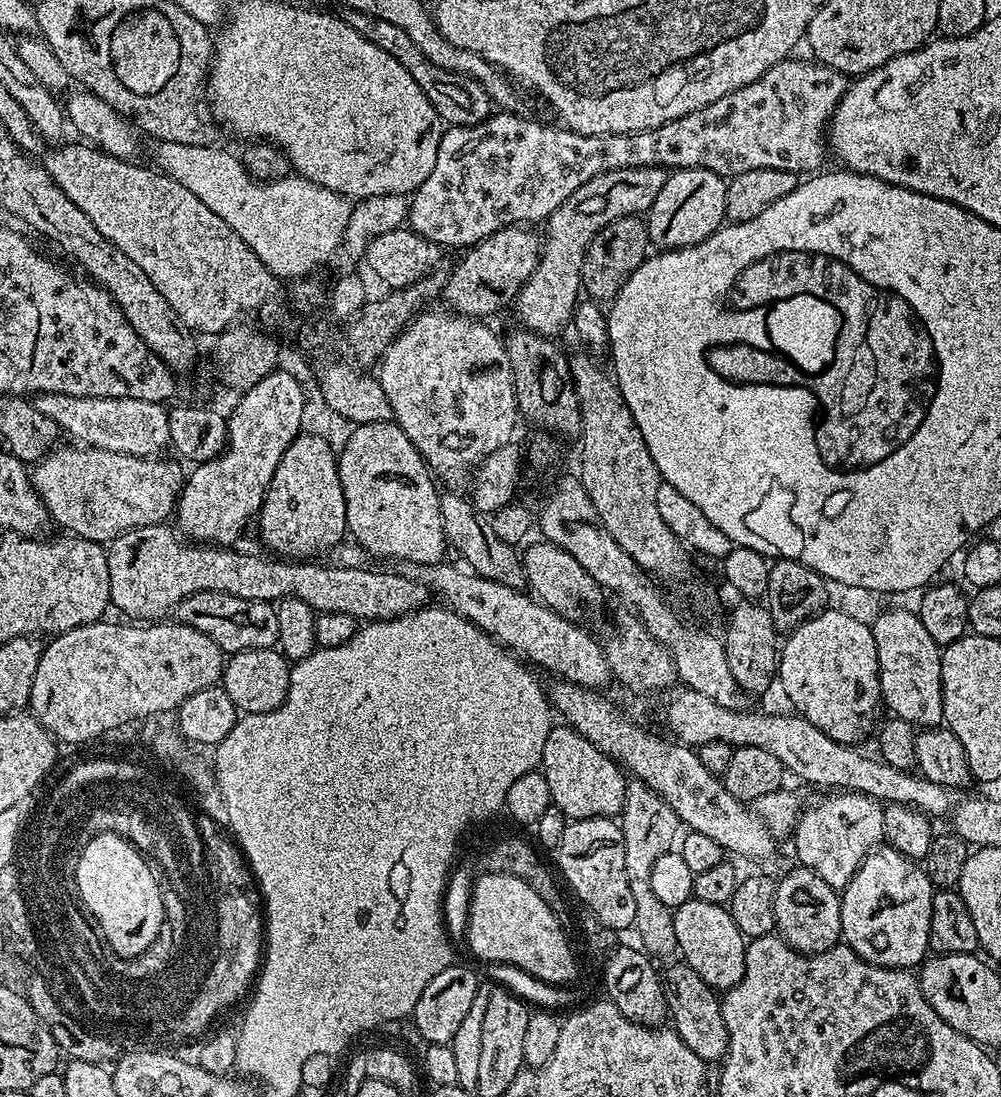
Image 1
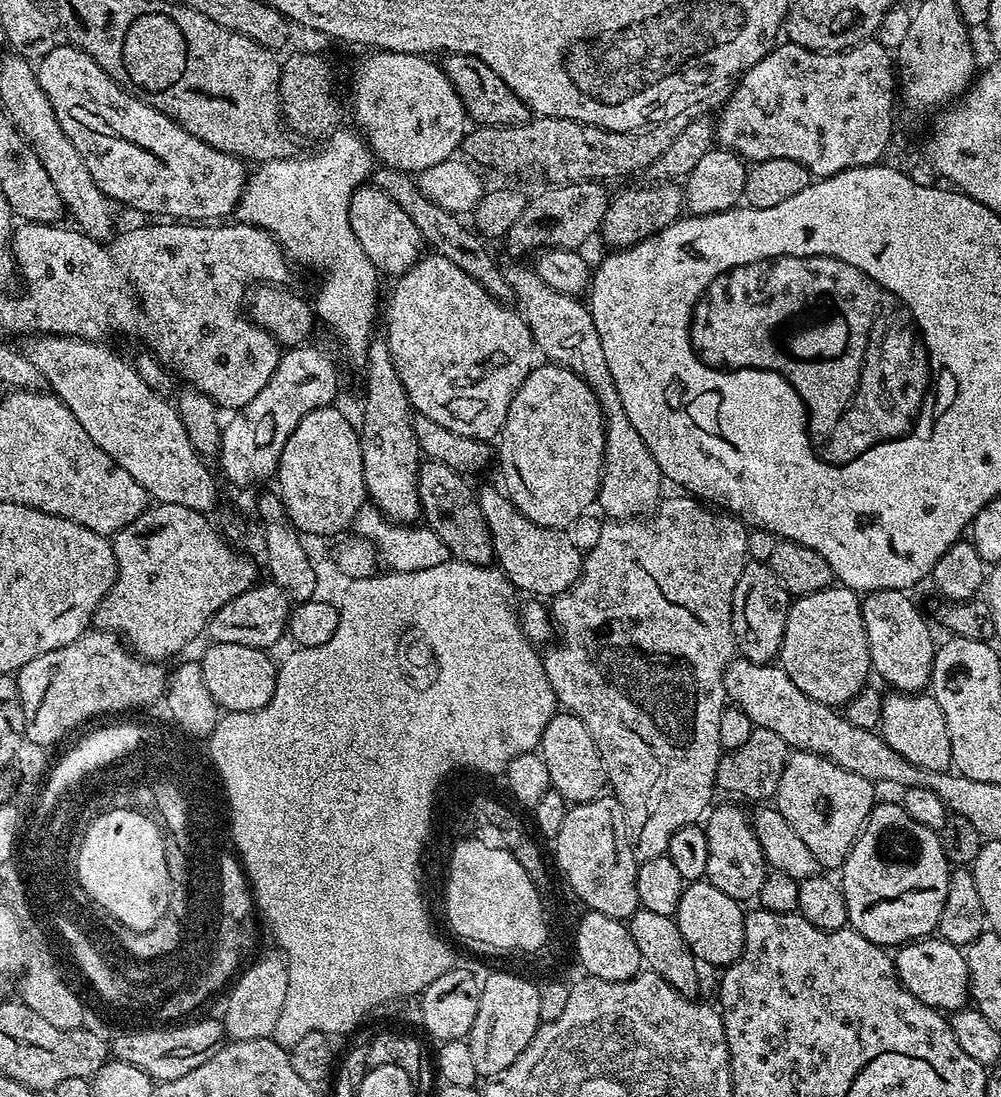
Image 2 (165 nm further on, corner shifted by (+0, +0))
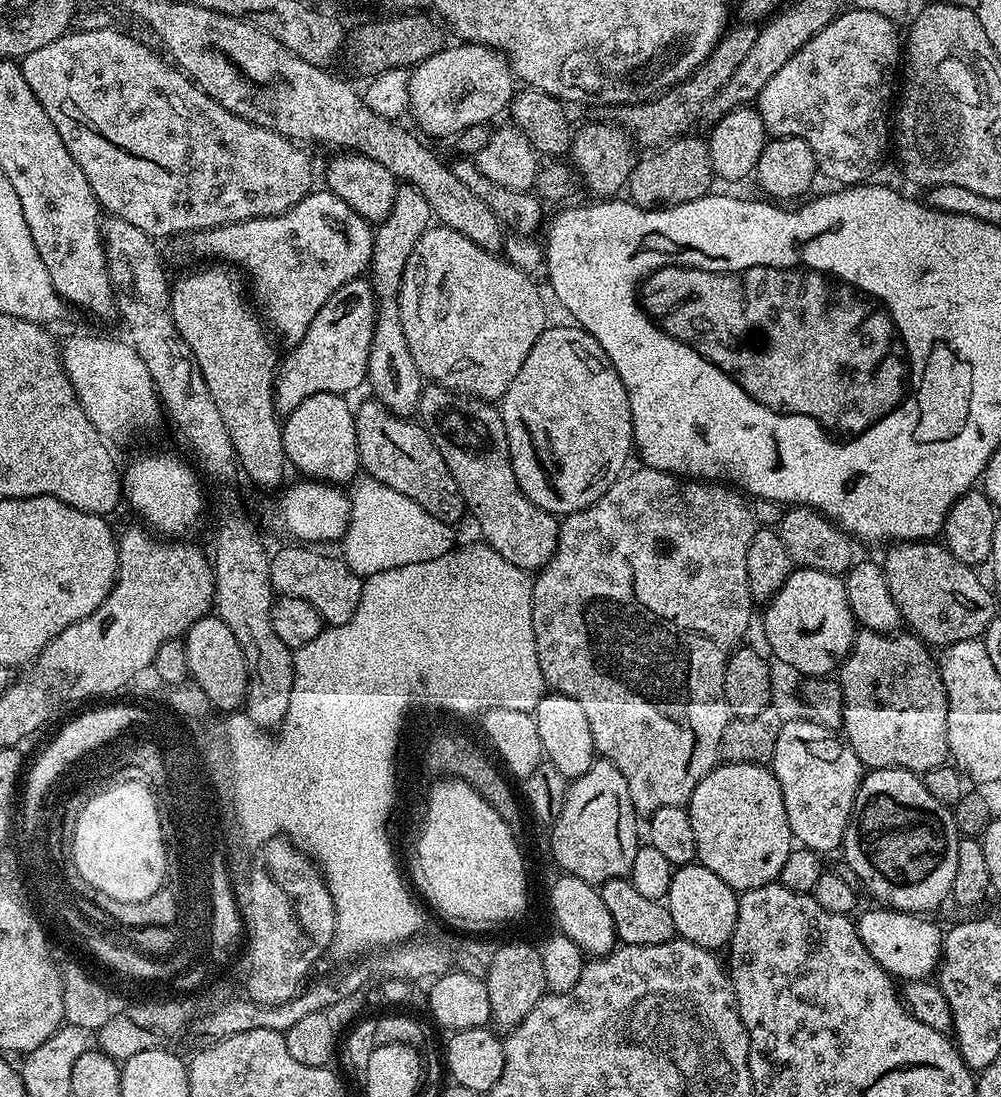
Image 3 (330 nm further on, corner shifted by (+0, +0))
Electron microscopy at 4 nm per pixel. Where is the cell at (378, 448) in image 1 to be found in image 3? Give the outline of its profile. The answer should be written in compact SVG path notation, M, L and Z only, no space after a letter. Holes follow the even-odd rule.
M401 183L394 194L394 206L390 214L375 229L372 238L372 263L370 283L376 295L376 321L370 342L367 387L372 387L371 395L385 404L395 416L411 417L420 407L420 394L426 381L416 368L414 354L406 343L406 333L402 330L400 317L400 287L406 270L406 262L422 234L433 223L430 203L412 184Z

